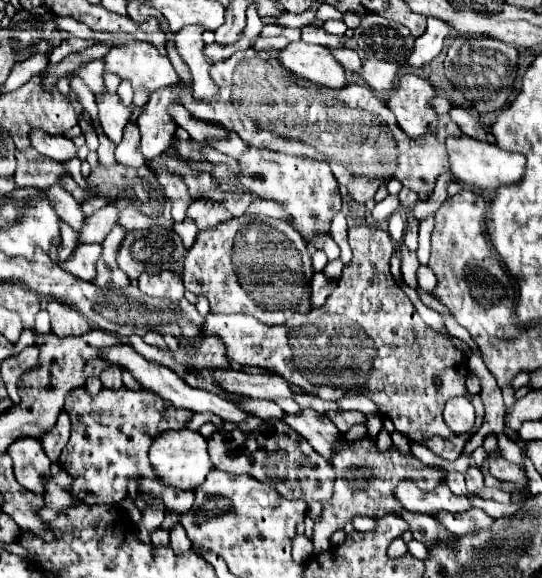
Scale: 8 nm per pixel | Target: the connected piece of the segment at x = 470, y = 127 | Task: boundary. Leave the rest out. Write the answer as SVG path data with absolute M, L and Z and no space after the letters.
M452 107L450 109L450 119L460 127L460 131L468 137L474 137L474 139L480 139L480 141L488 141L492 143L494 137L490 135L490 131L480 123L478 117L470 115L468 111L460 109L460 107Z

